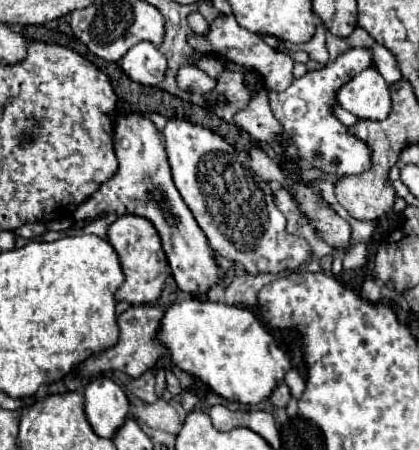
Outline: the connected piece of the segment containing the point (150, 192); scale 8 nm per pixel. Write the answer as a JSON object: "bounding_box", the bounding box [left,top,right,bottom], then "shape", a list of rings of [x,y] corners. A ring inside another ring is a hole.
{"bounding_box":[75,115,221,295],"shape":[[[143,115],[119,117],[115,125],[115,155],[119,161],[117,175],[103,183],[101,189],[75,211],[75,221],[97,219],[107,213],[139,215],[149,219],[161,237],[163,251],[173,269],[177,287],[183,293],[205,295],[213,285],[219,283],[221,273],[213,259],[213,251],[207,245],[205,233],[199,229],[193,213],[173,185],[163,139],[155,125]]]}

